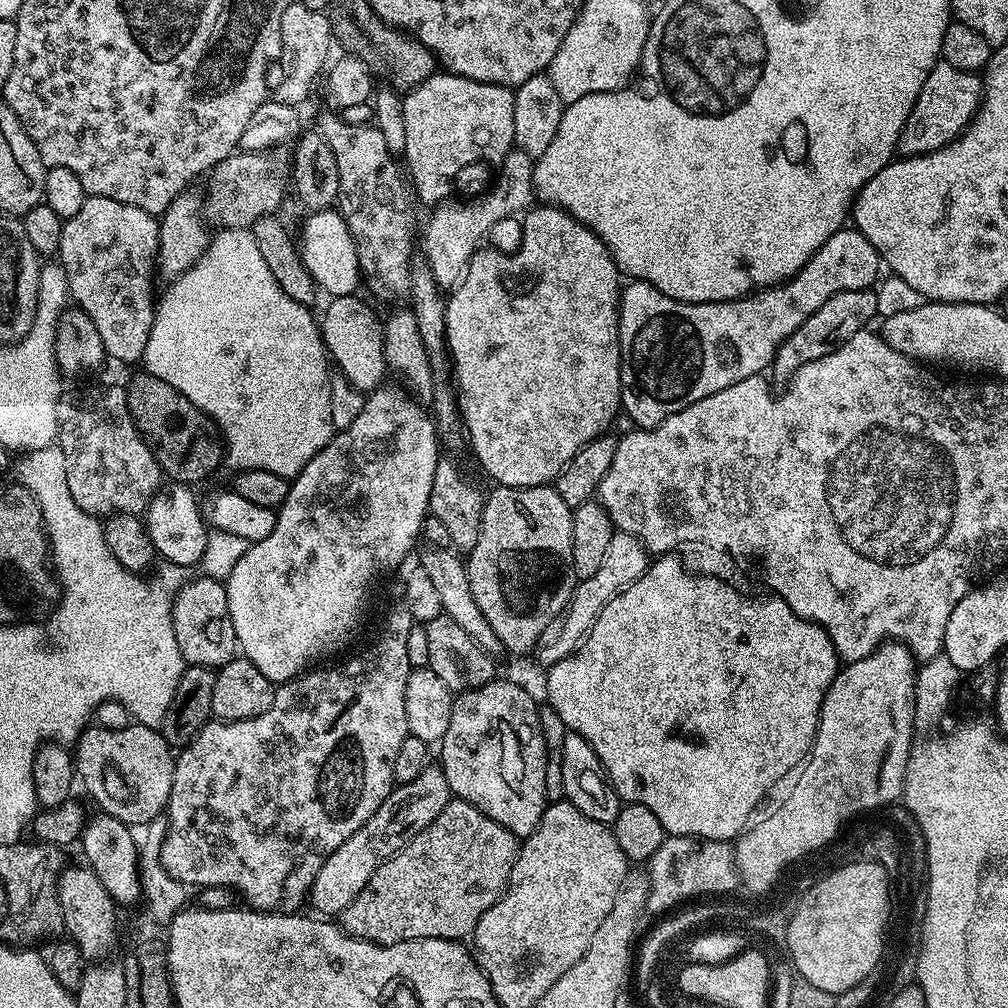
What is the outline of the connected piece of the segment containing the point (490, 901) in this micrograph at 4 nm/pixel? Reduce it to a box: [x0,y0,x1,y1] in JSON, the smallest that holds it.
[342,798,521,944]

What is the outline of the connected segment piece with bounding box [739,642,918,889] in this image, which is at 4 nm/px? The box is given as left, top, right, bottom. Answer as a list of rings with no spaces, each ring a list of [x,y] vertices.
[[[885,642],[866,658],[853,664],[844,664],[837,671],[832,685],[824,695],[816,736],[812,739],[812,750],[799,769],[800,777],[793,782],[788,797],[769,816],[760,818],[760,826],[752,835],[742,839],[739,859],[748,884],[757,889],[765,888],[776,876],[777,868],[796,853],[804,852],[812,844],[831,845],[836,831],[851,816],[868,812],[871,808],[880,808],[891,800],[901,799],[908,758],[914,748],[912,728],[916,717],[917,671],[917,661],[908,647],[899,642]]]

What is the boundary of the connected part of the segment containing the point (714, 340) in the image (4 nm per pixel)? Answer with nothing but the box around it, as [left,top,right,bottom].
[620,226,882,428]

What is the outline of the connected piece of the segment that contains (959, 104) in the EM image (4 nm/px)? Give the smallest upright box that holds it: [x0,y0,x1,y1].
[898,62,982,157]

